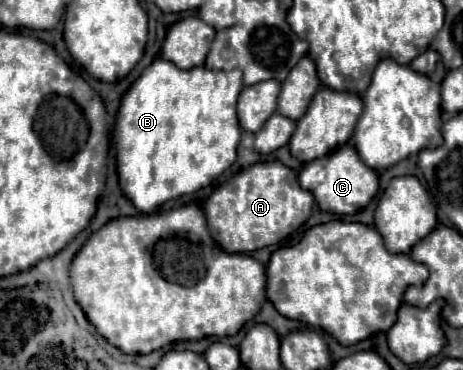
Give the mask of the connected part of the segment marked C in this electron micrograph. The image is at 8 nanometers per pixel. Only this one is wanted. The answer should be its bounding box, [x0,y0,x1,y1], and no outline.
[300,143,378,215]

